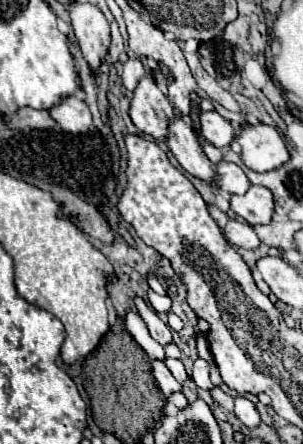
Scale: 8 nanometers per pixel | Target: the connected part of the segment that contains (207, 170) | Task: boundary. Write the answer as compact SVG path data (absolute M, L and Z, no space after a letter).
M175 115L175 119L169 125L167 145L169 145L171 153L177 157L179 165L189 175L193 175L193 177L209 183L211 187L215 185L217 171L215 171L213 163L207 159L207 155L203 153L195 131L183 121L181 115Z

